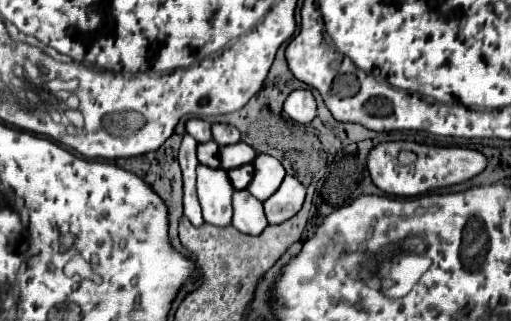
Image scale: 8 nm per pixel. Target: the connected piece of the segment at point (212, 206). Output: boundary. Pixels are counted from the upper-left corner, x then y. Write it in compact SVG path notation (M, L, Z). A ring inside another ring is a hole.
M205 165L197 167L197 197L203 209L205 223L217 227L231 225L233 191L235 189L223 169L211 169Z

